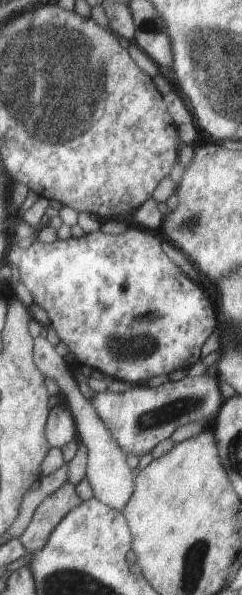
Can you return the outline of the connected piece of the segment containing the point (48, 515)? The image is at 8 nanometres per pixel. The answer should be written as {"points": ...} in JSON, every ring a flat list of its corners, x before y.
{"points":[[71,482,64,483,60,489,41,501,36,506,30,525,19,537,27,552,40,551,58,523,70,513,71,509,78,507,82,502,76,493,76,486]]}

